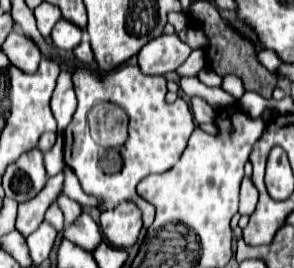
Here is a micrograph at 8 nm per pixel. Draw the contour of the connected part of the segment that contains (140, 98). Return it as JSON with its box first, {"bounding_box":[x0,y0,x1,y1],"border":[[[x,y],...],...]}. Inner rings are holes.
{"bounding_box":[64,64,194,228],"border":[[[130,64],[120,66],[110,74],[104,74],[102,80],[96,78],[88,68],[82,70],[82,66],[80,66],[72,74],[72,80],[74,80],[76,96],[78,96],[78,110],[66,132],[66,140],[68,140],[68,146],[64,150],[66,166],[70,166],[76,172],[80,186],[86,194],[102,200],[98,206],[100,212],[112,210],[112,206],[118,206],[122,202],[134,202],[142,212],[144,228],[148,228],[154,222],[156,210],[154,210],[154,206],[150,206],[150,202],[146,202],[144,198],[138,196],[136,184],[150,174],[170,170],[178,162],[178,158],[182,156],[182,152],[188,144],[188,138],[194,130],[194,116],[190,112],[190,106],[182,98],[178,98],[174,104],[168,104],[164,98],[166,96],[166,80],[162,76],[142,74],[138,66],[130,66]],[[98,102],[116,102],[118,106],[122,106],[126,110],[126,114],[130,118],[130,136],[128,136],[126,144],[120,146],[122,166],[120,166],[120,170],[114,170],[114,172],[108,172],[106,166],[100,166],[100,152],[98,152],[96,144],[92,142],[92,138],[88,136],[86,114]]]}

